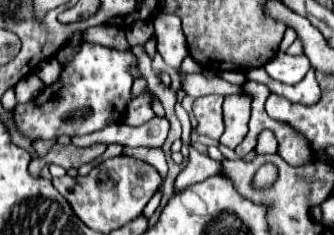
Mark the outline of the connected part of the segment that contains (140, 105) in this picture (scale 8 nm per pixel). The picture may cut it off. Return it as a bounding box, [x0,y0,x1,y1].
[122,92,155,126]

